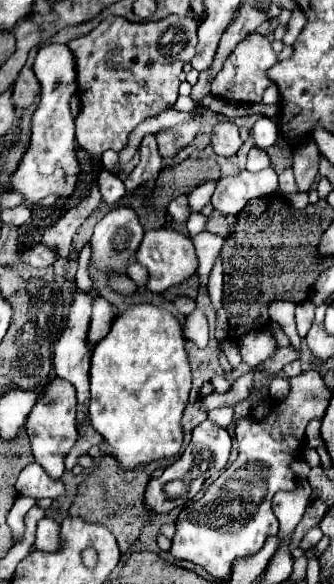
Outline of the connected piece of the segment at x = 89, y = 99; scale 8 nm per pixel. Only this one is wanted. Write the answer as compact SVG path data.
M109 16L109 18L105 18L95 30L91 30L91 32L85 34L85 36L79 36L79 38L71 40L67 46L71 48L71 52L75 54L75 60L77 60L77 84L79 84L77 94L79 94L79 102L81 102L81 110L79 110L79 114L77 114L77 120L75 120L75 124L77 124L77 144L79 144L83 150L87 150L89 154L101 156L105 150L115 150L115 152L123 150L123 148L127 146L129 134L133 132L133 128L135 128L137 124L141 124L141 122L143 122L145 118L149 118L149 116L157 116L157 114L165 112L167 108L171 108L171 106L177 102L177 96L179 96L177 90L179 90L179 84L181 84L181 82L179 82L179 74L181 74L181 70L183 70L183 64L191 62L191 58L195 56L195 46L197 46L197 20L195 20L193 16L167 16L167 18L157 20L157 22L129 22L129 20L125 20L125 18L119 18L119 16Z

